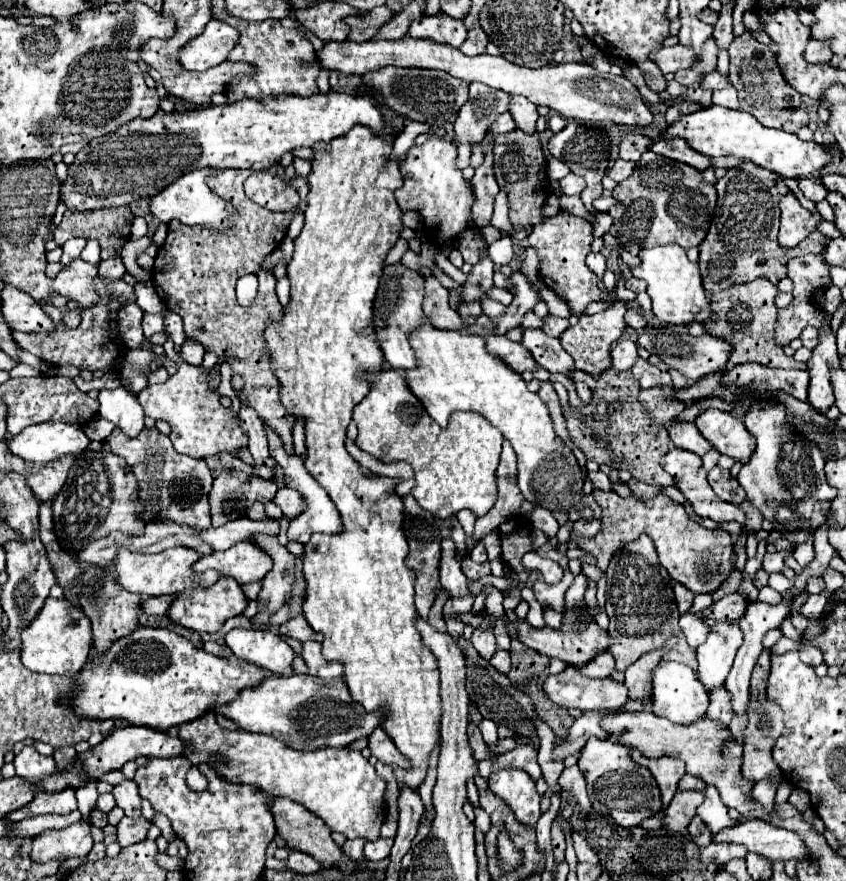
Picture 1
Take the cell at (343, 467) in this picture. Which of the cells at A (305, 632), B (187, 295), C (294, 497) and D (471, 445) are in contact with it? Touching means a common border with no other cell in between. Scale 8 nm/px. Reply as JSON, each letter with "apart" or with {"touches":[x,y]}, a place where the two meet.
{"A":{"touches":[313,628]},"B":{"touches":[272,370]},"C":"apart","D":{"touches":[361,399]}}

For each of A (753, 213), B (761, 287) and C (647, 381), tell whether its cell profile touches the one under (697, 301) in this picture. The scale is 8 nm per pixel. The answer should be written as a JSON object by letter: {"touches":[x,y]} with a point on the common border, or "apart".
{"A":{"touches":[701,282]},"B":{"touches":[710,312]},"C":"apart"}

